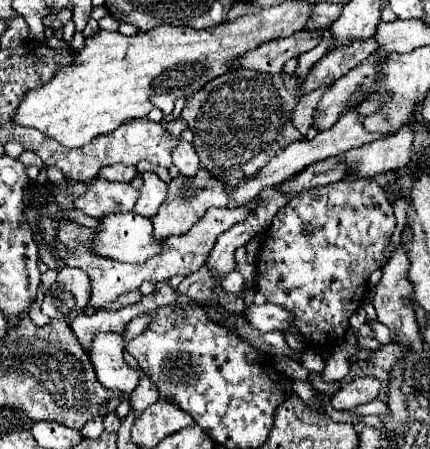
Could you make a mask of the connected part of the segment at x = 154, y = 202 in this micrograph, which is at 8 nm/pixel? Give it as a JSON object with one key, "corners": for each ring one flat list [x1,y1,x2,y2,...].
{"corners":[[144,172,142,176,144,176,144,186,140,190,140,200,134,206,134,212,152,218,167,196,167,184,154,172]]}

